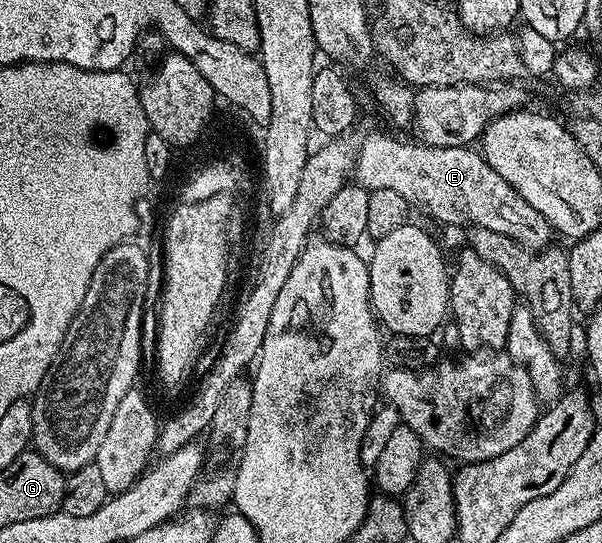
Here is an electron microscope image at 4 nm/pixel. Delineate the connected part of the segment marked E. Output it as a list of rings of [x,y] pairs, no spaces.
[[[375,133],[363,146],[358,146],[353,177],[364,189],[384,189],[385,191],[397,191],[401,199],[405,199],[408,206],[420,205],[427,213],[432,213],[439,221],[447,225],[459,225],[467,221],[468,226],[488,228],[493,232],[507,235],[515,240],[517,245],[532,251],[546,249],[552,244],[553,230],[551,224],[541,215],[541,211],[535,211],[529,207],[525,199],[521,199],[519,192],[513,188],[489,163],[483,158],[482,152],[474,148],[462,145],[461,147],[431,147],[422,143],[411,141],[398,141],[387,133]]]

